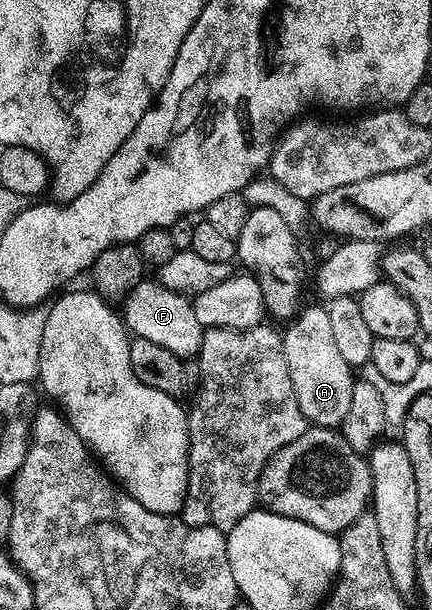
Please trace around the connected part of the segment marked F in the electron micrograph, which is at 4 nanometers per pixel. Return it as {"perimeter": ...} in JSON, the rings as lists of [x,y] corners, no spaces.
{"perimeter":[[[141,280],[123,299],[122,317],[125,327],[137,338],[154,340],[154,344],[170,348],[174,356],[185,360],[195,359],[200,353],[205,327],[200,326],[198,316],[194,316],[192,298],[166,288],[159,280],[148,281]]]}

